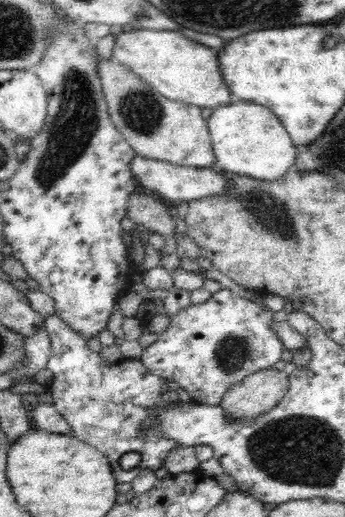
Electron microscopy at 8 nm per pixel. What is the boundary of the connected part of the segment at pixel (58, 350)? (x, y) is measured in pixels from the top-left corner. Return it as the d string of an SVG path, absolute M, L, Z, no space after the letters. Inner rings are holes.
M56 314L48 315L44 320L44 326L51 340L51 355L47 364L53 376L52 384L48 387L50 397L53 398L53 406L70 425L73 436L104 453L112 465L113 477L117 483L132 482L142 470L156 471L161 468L163 458L177 445L176 441L168 439L164 431L154 423L156 410L170 404L162 398L166 388L162 377L150 372L141 359L125 359L113 365L104 363L100 353L90 350L87 340L80 333L68 328ZM134 451L142 455L140 466L134 470L122 470L119 467L120 457Z

